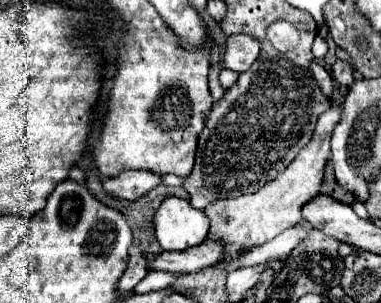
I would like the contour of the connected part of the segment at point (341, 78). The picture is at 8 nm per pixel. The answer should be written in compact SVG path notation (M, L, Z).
M336 61L336 63L332 65L332 77L334 77L336 83L346 85L346 87L354 81L354 77L352 77L352 67L350 67L346 61Z

